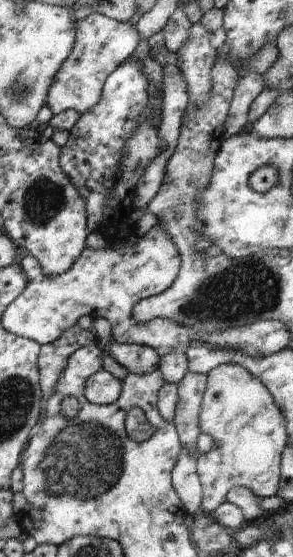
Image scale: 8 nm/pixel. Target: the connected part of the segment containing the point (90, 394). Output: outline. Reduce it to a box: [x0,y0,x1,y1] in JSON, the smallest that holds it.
[84,369,122,406]

